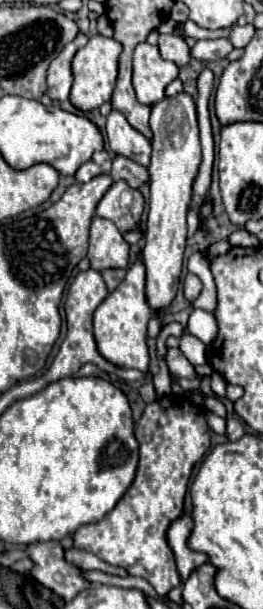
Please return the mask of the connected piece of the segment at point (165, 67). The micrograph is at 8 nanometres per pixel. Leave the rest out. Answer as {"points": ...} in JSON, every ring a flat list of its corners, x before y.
{"points":[[147,42,139,44,133,54,133,88,141,104,155,104,165,96,167,84,171,84,179,74,173,62,165,62,157,46]]}

